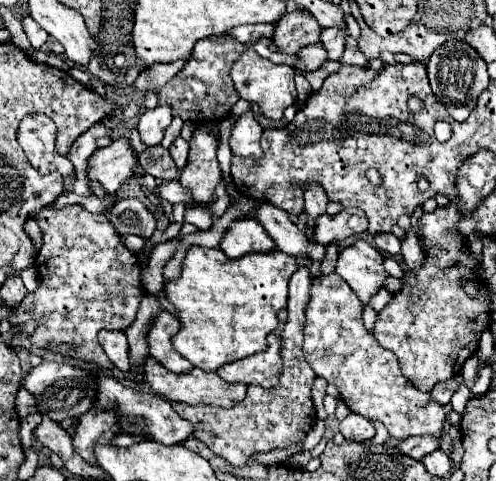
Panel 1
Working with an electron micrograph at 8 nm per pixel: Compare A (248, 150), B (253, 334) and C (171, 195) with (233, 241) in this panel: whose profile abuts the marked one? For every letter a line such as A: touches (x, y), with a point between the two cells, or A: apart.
A: apart
B: touches (244, 254)
C: apart

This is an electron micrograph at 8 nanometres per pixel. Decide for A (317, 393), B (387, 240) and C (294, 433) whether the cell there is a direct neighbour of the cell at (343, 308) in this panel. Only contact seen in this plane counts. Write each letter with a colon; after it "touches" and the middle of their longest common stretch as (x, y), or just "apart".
A: touches (323, 378)
B: apart
C: touches (303, 331)

